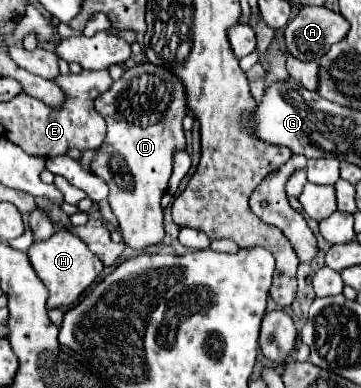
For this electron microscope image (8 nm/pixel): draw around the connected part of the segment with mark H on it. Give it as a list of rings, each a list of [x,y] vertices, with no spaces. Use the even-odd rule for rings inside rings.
[[[56,231],[50,239],[34,243],[28,249],[28,257],[36,275],[40,277],[40,281],[46,285],[50,293],[46,305],[48,309],[56,309],[56,307],[72,309],[104,269],[102,261],[82,243],[80,237],[76,237],[70,231]]]

